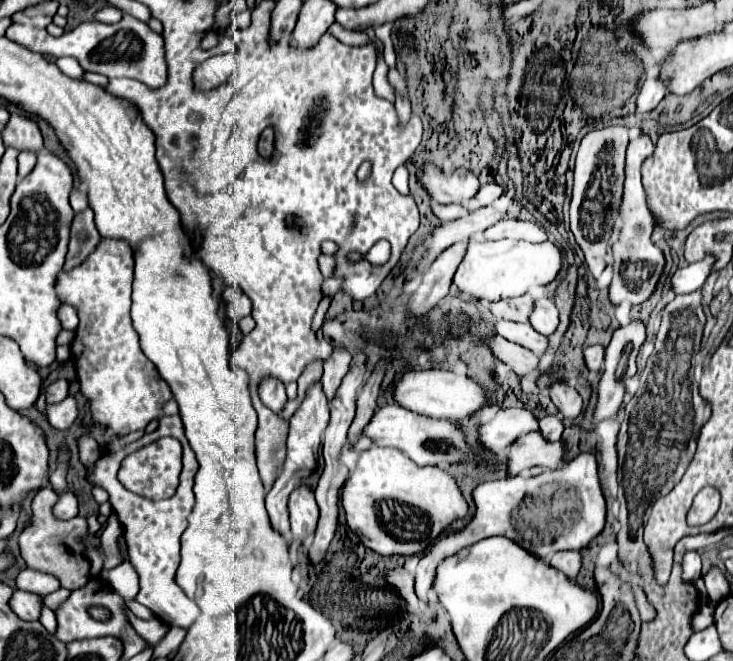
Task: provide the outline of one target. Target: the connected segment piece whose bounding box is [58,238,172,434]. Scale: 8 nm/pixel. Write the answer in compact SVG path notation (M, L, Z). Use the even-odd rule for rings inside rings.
M102 238L98 248L86 258L86 262L70 272L62 272L58 278L58 296L64 304L72 304L78 310L80 324L76 328L76 338L72 342L72 360L76 364L80 390L90 400L92 418L96 424L108 426L116 434L130 434L134 430L146 428L146 424L154 418L162 416L162 406L166 400L172 398L168 384L162 380L154 364L146 360L140 338L134 332L130 320L130 306L132 306L132 280L134 280L134 256L132 248L126 246L124 240L110 240Z

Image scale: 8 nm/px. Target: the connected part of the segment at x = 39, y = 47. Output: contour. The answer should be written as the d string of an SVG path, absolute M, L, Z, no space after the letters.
M128 14L118 24L104 24L96 20L82 22L74 30L64 32L60 38L54 38L46 30L34 26L12 24L6 30L6 38L44 56L76 58L86 72L98 72L108 78L134 78L152 90L162 88L168 82L168 66L162 36L156 34L146 22L140 22L138 18Z

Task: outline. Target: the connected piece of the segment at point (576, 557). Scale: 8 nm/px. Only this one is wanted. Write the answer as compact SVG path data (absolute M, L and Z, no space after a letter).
M580 550L556 552L552 556L550 564L554 564L554 568L560 568L562 572L566 572L570 578L576 578L580 568L582 568L582 554L580 554Z

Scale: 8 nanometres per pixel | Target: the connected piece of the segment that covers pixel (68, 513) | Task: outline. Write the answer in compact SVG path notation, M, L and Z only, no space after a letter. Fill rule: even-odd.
M66 490L66 492L58 498L58 502L56 502L56 506L54 506L54 514L56 514L58 518L62 518L62 520L70 520L70 518L74 518L74 516L78 514L76 496L74 496L70 490Z

